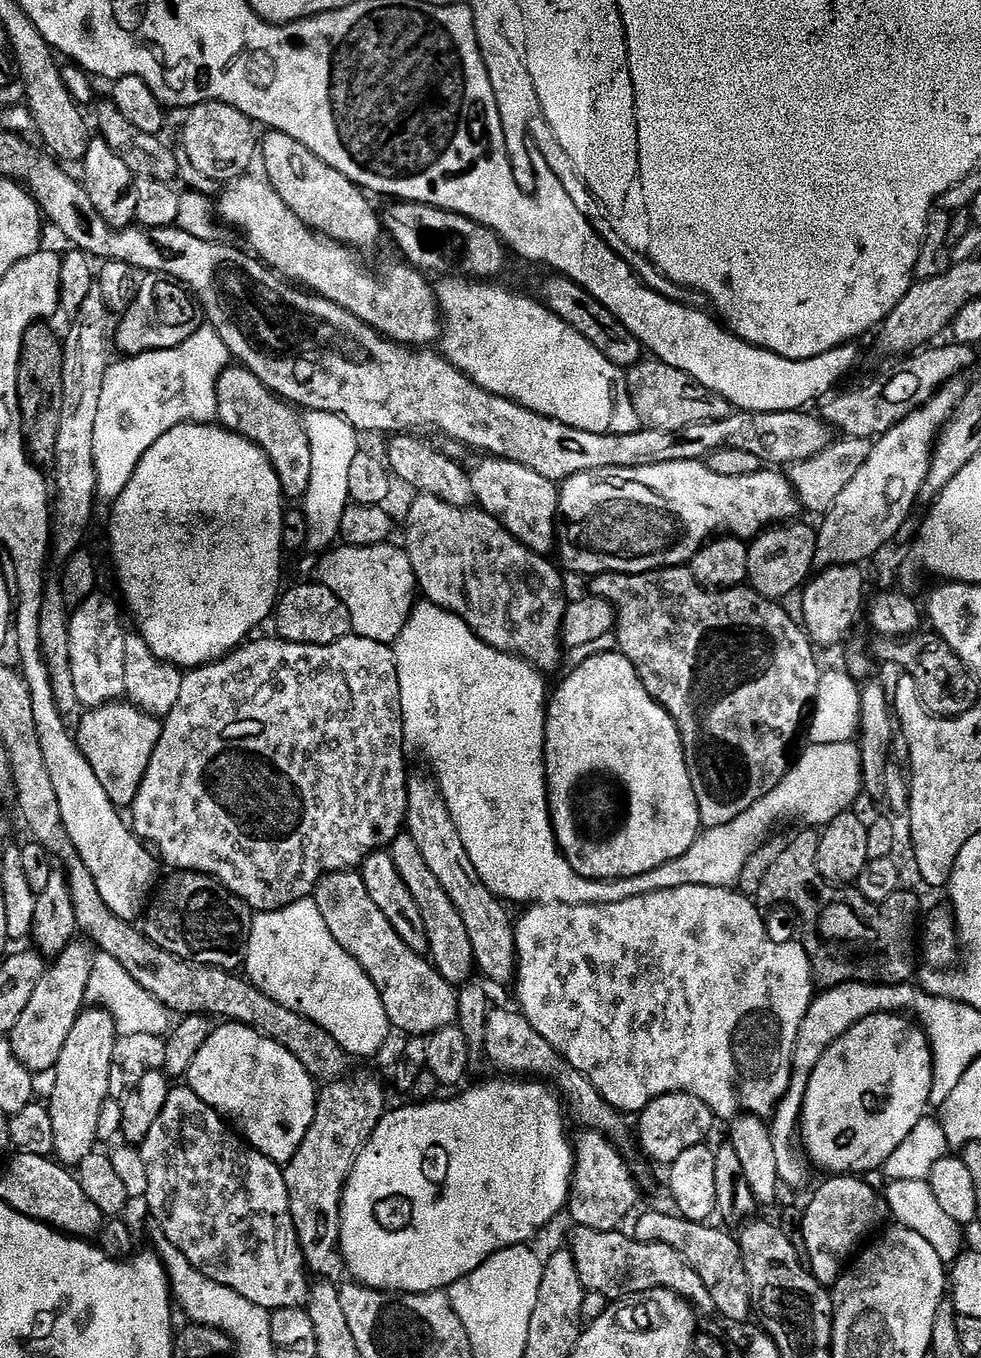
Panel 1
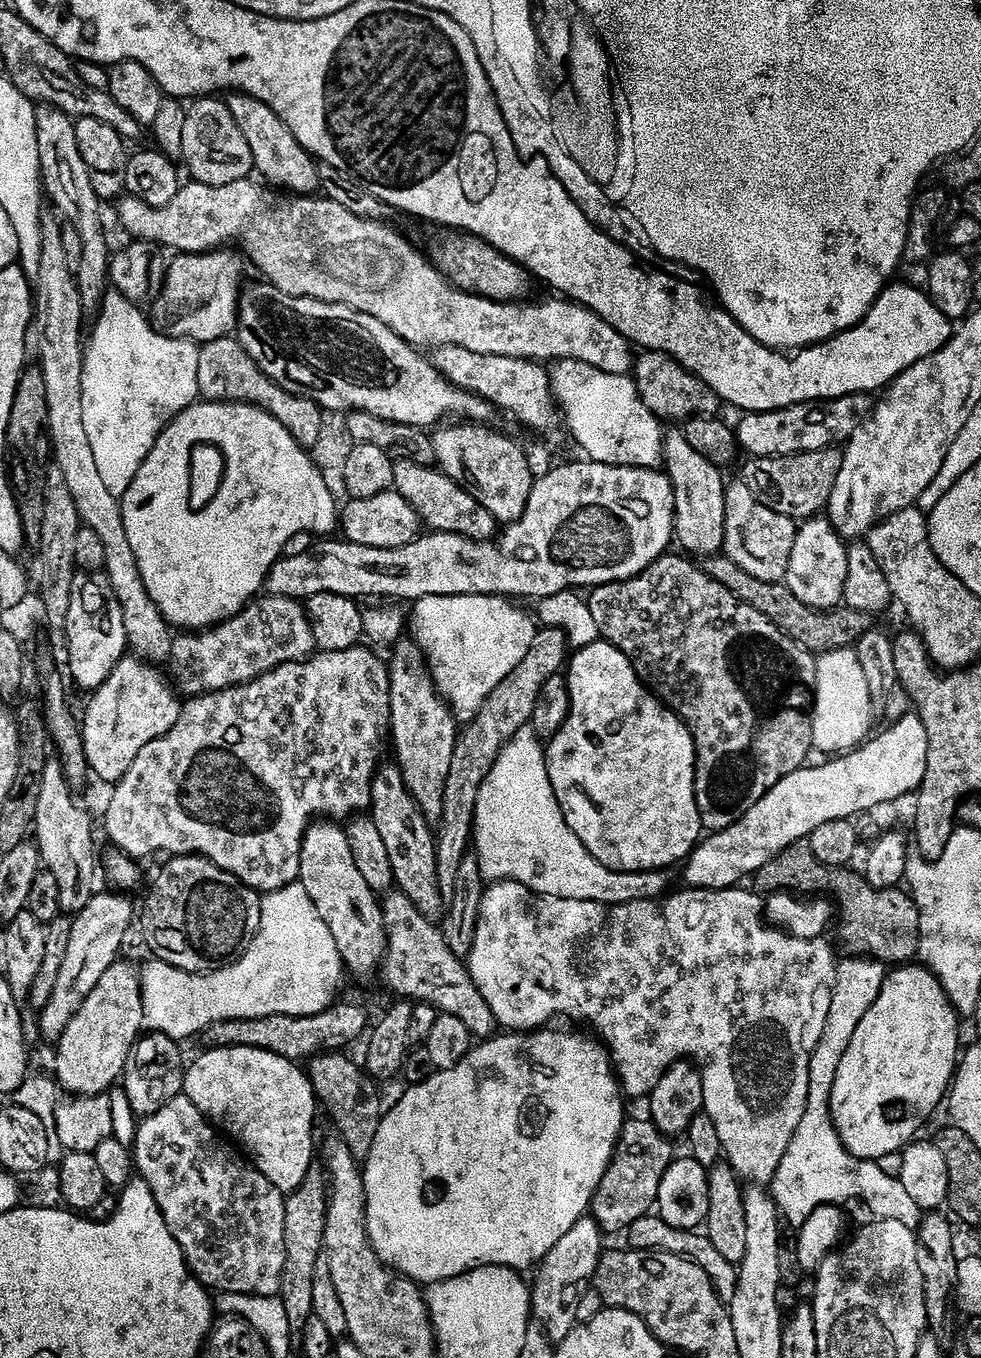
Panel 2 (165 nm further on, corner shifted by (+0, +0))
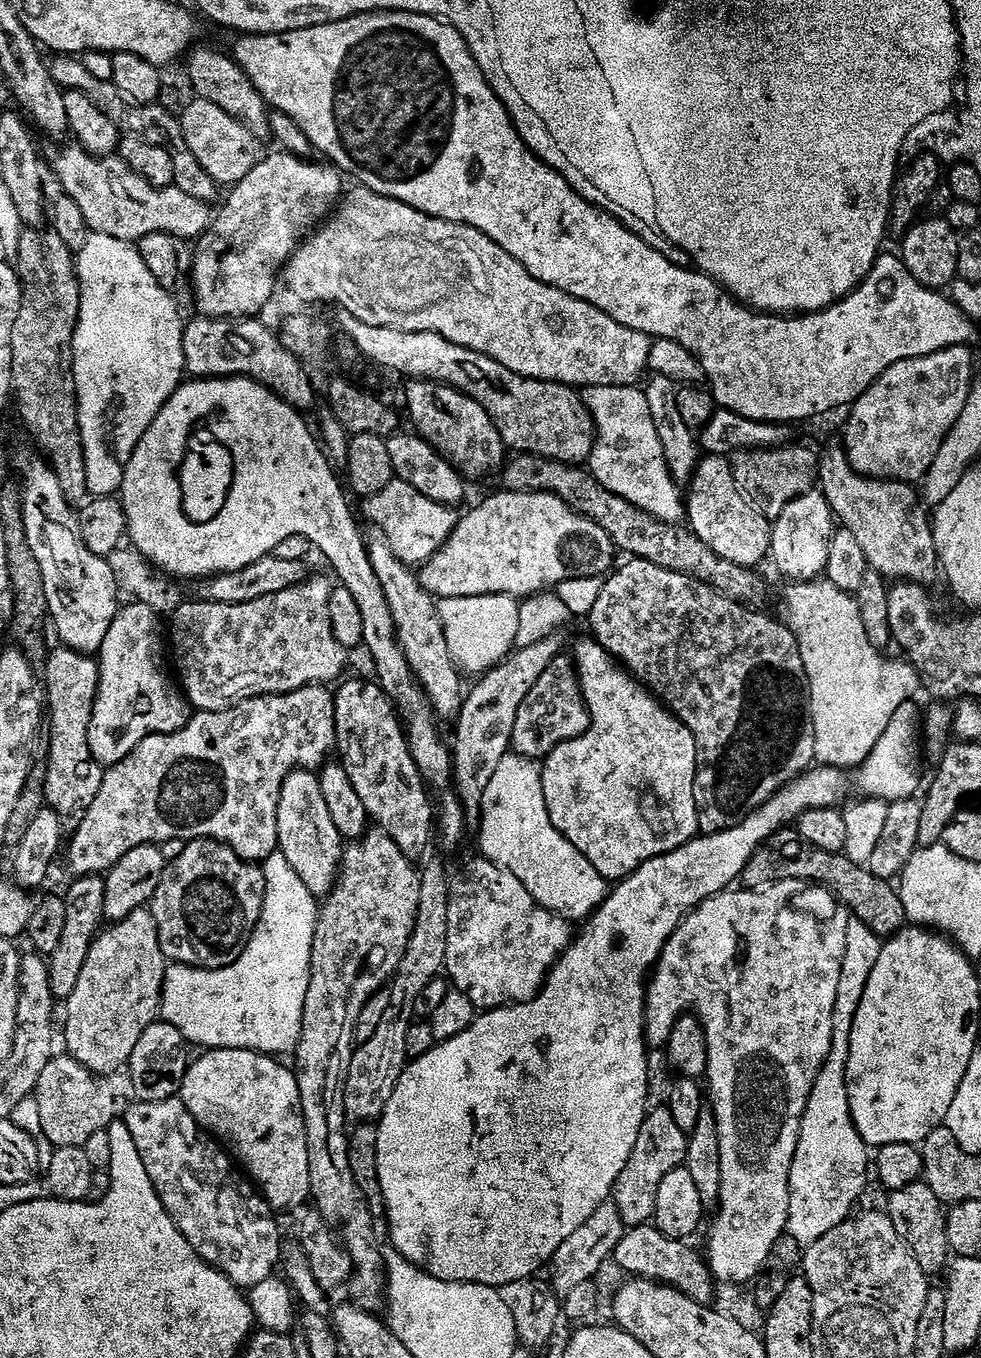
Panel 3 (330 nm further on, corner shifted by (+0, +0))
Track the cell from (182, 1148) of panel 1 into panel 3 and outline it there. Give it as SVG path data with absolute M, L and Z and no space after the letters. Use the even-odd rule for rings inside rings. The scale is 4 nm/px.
M173 1098L170 1100L159 1100L151 1104L149 1100L140 1100L122 1116L124 1125L130 1130L130 1138L134 1138L134 1146L138 1146L138 1154L142 1154L142 1162L146 1162L146 1174L150 1174L150 1182L154 1186L154 1190L158 1194L158 1198L162 1202L162 1206L170 1214L170 1218L178 1226L178 1230L186 1238L186 1242L190 1242L190 1246L194 1246L194 1250L202 1259L206 1261L211 1268L217 1268L226 1278L230 1278L230 1282L235 1284L241 1290L250 1290L259 1284L265 1284L267 1280L273 1279L274 1273L281 1267L280 1252L282 1236L280 1236L280 1224L277 1213L268 1205L268 1201L258 1191L257 1185L251 1179L246 1178L245 1173L223 1152L225 1149L209 1133L201 1128L200 1123L190 1114L190 1110L186 1110L183 1100Z

